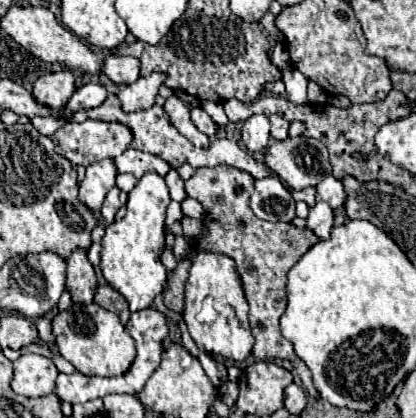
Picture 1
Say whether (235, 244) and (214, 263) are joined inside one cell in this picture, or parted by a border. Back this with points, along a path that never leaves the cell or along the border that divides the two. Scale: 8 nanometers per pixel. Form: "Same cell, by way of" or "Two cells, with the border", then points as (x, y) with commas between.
Two cells, with the border (184, 309), (184, 289), (191, 260), (200, 251), (221, 253), (233, 258), (234, 263), (237, 265), (238, 275), (241, 277), (249, 306)

